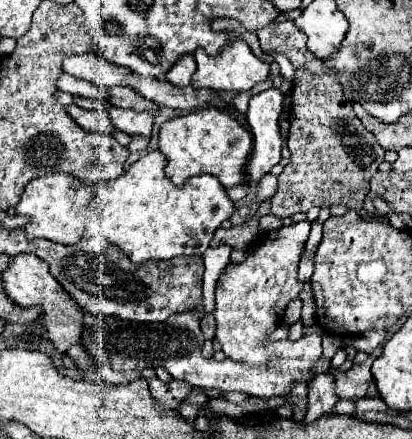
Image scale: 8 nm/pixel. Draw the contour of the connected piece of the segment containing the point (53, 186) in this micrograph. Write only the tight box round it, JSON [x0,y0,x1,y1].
[16,174,94,244]

